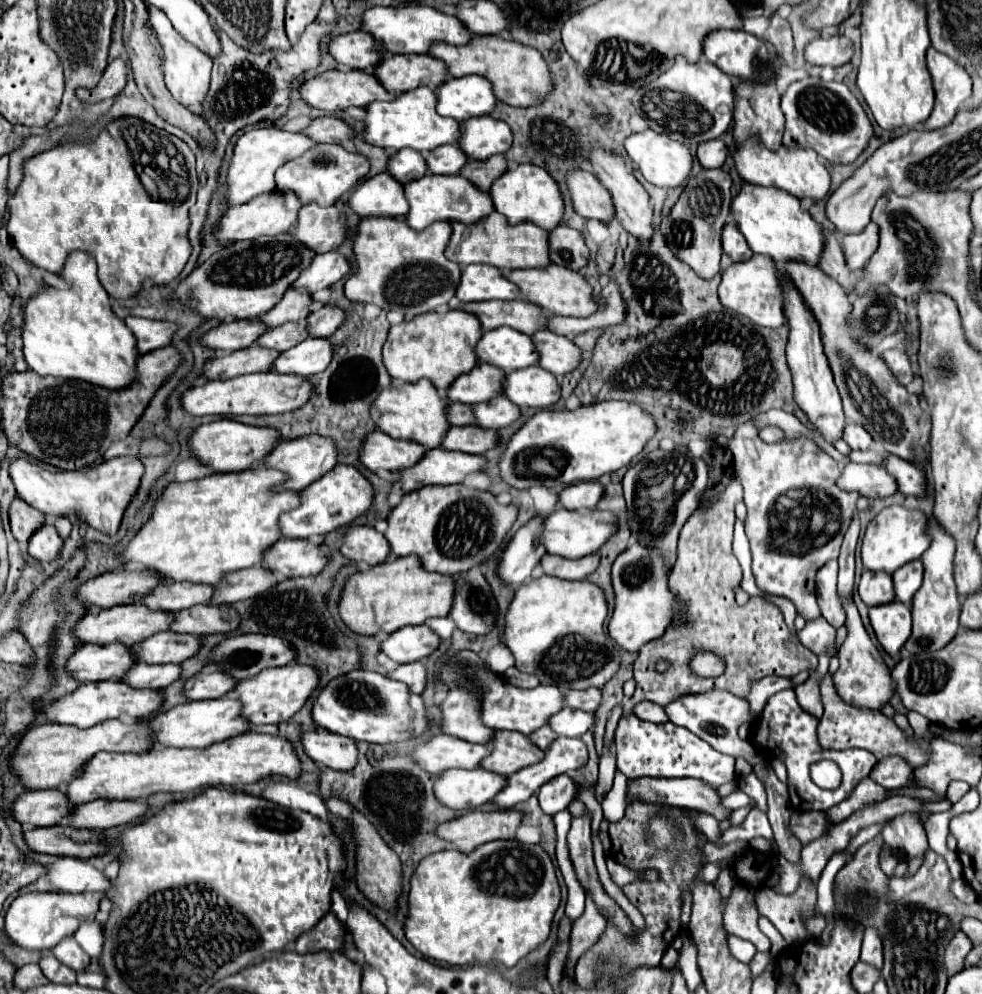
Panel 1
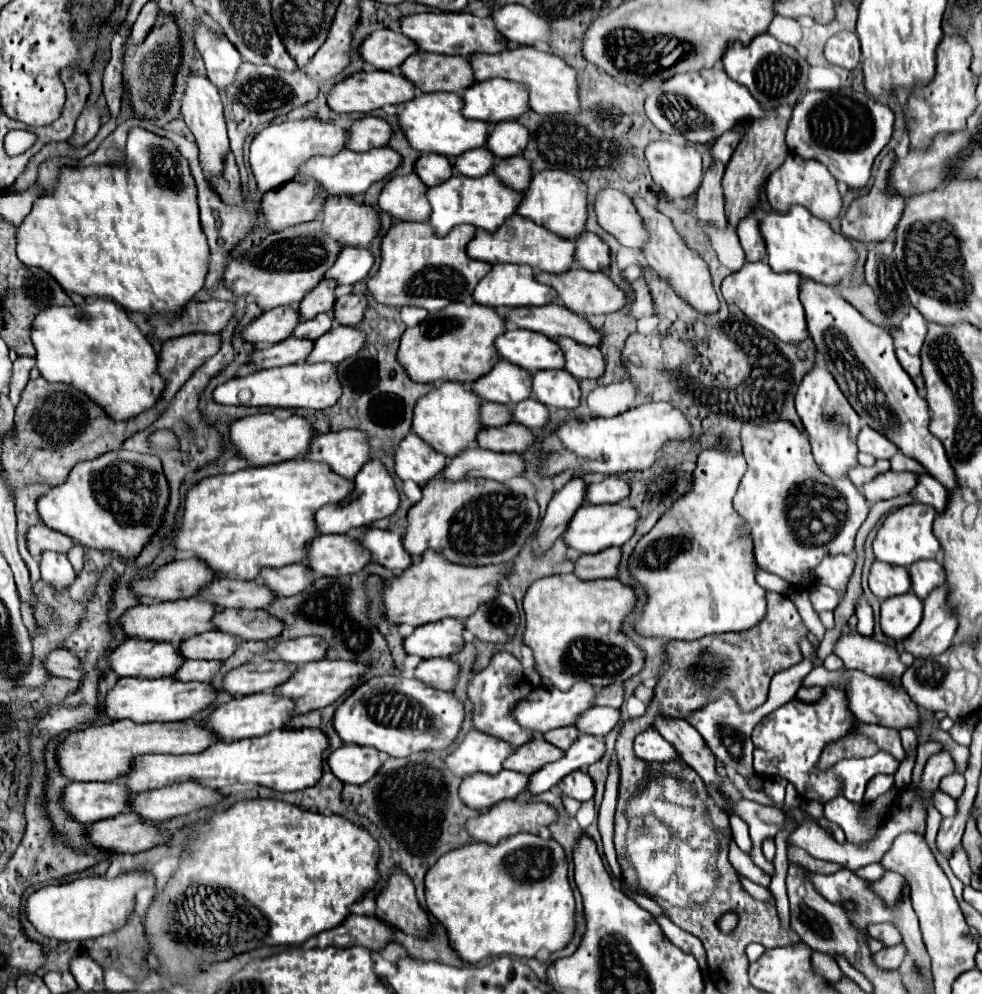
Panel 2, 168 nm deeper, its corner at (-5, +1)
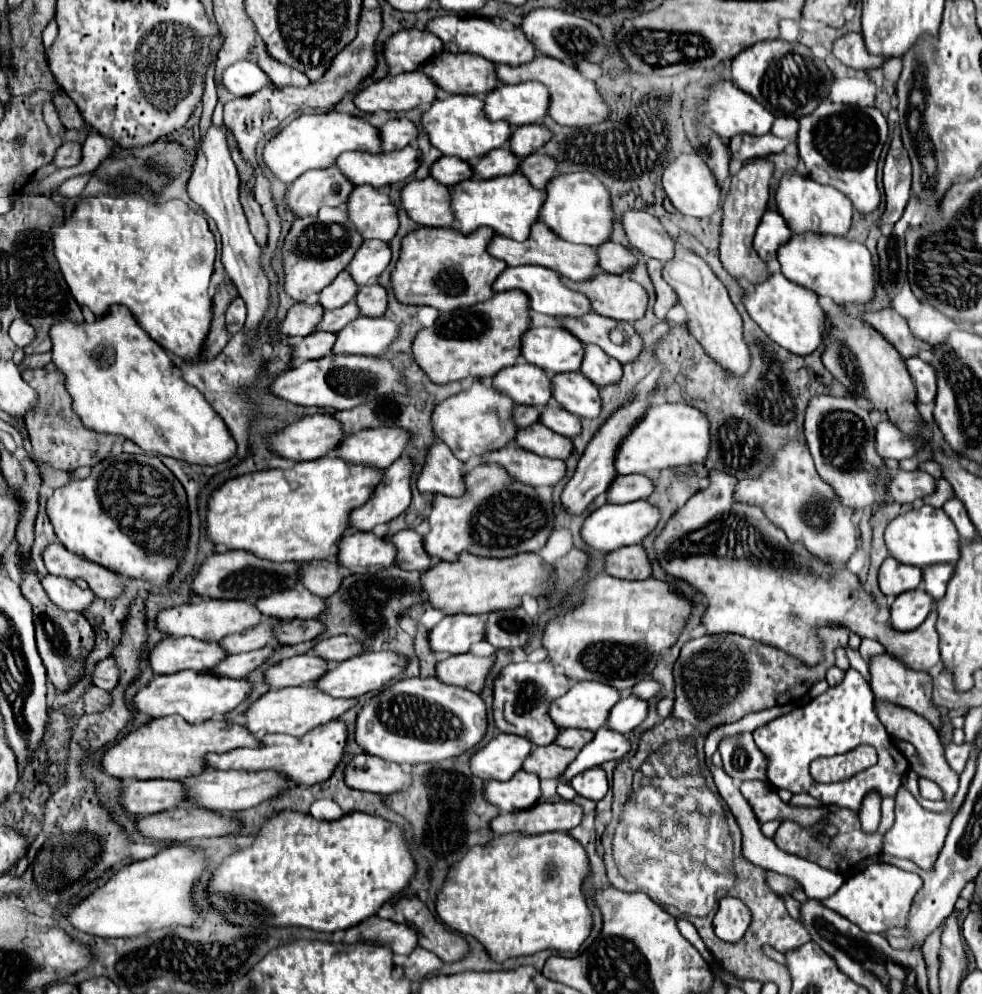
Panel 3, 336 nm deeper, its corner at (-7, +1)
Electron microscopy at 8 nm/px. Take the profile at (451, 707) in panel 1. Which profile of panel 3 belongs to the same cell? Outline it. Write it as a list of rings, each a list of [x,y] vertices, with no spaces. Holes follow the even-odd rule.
[[[549,660],[533,664],[519,662],[509,664],[493,680],[493,720],[495,728],[505,734],[515,734],[531,740],[535,746],[547,746],[555,740],[559,728],[549,720],[549,700],[563,696],[571,688],[567,676],[559,674]]]

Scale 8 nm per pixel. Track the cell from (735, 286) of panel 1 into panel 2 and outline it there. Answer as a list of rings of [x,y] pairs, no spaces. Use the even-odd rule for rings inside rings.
[[[747,262],[739,272],[723,280],[721,292],[727,304],[737,306],[747,318],[773,332],[779,340],[783,340],[785,344],[799,344],[809,336],[805,324],[805,310],[799,300],[799,286],[801,278],[793,272],[777,274],[765,262]]]

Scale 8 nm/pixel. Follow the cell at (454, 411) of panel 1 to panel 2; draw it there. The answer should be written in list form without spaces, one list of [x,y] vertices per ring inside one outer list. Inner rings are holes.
[[[483,402],[481,406],[481,420],[485,426],[505,426],[509,424],[511,418],[511,408],[503,404],[493,404],[493,402]]]

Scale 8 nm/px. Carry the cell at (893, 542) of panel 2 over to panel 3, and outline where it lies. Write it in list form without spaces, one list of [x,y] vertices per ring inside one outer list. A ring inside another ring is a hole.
[[[933,506],[913,508],[907,514],[899,514],[897,518],[893,518],[885,530],[885,546],[897,562],[919,568],[939,562],[955,564],[959,558],[959,534],[955,530],[955,524],[949,520],[949,516],[945,516],[941,508]]]

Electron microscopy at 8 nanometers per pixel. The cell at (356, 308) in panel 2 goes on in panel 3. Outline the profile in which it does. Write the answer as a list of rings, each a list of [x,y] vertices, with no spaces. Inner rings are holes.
[[[379,284],[363,286],[355,296],[355,304],[359,306],[361,316],[371,316],[371,318],[383,316],[387,308],[387,290]]]

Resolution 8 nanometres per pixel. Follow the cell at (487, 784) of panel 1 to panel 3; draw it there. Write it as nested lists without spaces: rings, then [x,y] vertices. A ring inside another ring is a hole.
[[[519,770],[511,780],[497,782],[487,780],[483,788],[483,798],[497,806],[499,812],[515,812],[529,808],[539,798],[539,778],[535,774]]]

